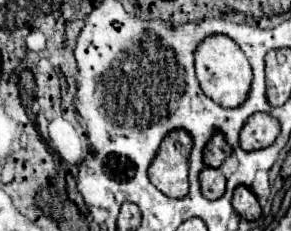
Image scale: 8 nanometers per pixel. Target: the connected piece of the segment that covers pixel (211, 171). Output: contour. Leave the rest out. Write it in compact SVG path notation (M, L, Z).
M204 168L200 176L202 194L208 200L218 200L226 192L226 176L216 168Z

